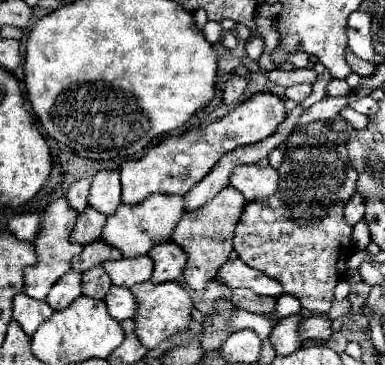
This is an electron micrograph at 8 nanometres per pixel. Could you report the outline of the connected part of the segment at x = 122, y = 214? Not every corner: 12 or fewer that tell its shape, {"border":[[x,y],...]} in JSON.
{"border":[[182,196],[120,206],[102,230],[126,258],[170,240]]}

